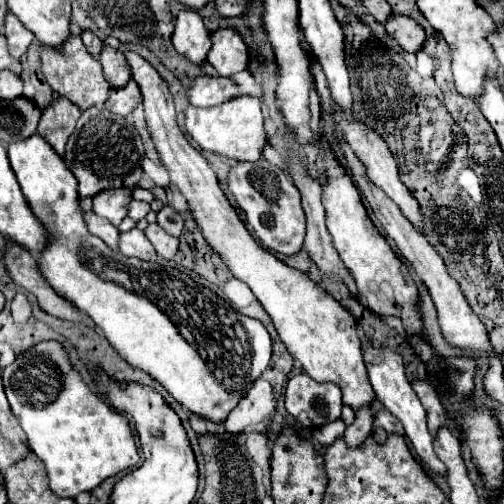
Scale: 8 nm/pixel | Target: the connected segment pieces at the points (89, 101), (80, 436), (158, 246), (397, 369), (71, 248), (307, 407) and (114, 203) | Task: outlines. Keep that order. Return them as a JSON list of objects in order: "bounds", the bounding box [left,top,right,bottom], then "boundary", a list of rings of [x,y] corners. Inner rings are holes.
[{"bounds":[41,36,111,110],"boundary":[[[69,36],[61,50],[43,46],[41,48],[41,70],[43,70],[43,76],[47,78],[47,82],[51,84],[51,88],[55,92],[59,92],[61,96],[69,98],[81,110],[87,110],[93,104],[105,102],[107,96],[109,96],[111,88],[109,88],[109,84],[107,84],[107,80],[103,76],[101,64],[99,64],[99,60],[89,56],[89,52],[85,50],[79,36]]]},{"bounds":[3,340,139,498],"boundary":[[[43,340],[31,346],[27,352],[19,354],[13,364],[3,368],[3,386],[13,414],[27,434],[29,448],[37,454],[39,460],[43,460],[47,468],[49,488],[57,496],[75,498],[79,492],[91,492],[103,480],[133,468],[139,462],[139,452],[127,418],[117,414],[95,392],[91,392],[91,388],[83,382],[81,374],[71,364],[63,344],[55,340]]]},{"bounds":[145,224,179,260],"boundary":[[[149,224],[149,226],[145,228],[145,236],[151,240],[151,244],[155,246],[155,250],[157,250],[157,254],[159,254],[161,258],[171,260],[171,258],[175,256],[177,248],[179,248],[179,240],[173,238],[173,236],[169,236],[161,226]]]},{"bounds":[363,348,447,478],"boundary":[[[369,348],[363,352],[365,358],[365,366],[367,366],[367,374],[369,374],[369,382],[375,390],[375,396],[383,402],[383,406],[403,424],[405,428],[405,436],[411,440],[417,456],[421,458],[421,462],[427,466],[429,472],[435,472],[443,478],[447,478],[447,466],[437,458],[435,450],[433,450],[433,436],[427,430],[427,422],[425,422],[425,408],[419,402],[419,398],[415,396],[415,390],[411,388],[407,374],[405,374],[405,366],[403,366],[403,358],[389,350],[389,348]]]},{"bounds":[7,134,271,422],"boundary":[[[35,134],[27,140],[13,142],[9,144],[7,152],[29,208],[47,230],[47,242],[39,254],[37,268],[51,284],[51,288],[81,312],[85,312],[95,322],[97,330],[107,338],[107,342],[129,364],[147,372],[189,412],[213,422],[223,422],[227,414],[237,406],[245,390],[269,366],[271,338],[265,326],[255,318],[247,318],[235,312],[223,298],[197,284],[177,268],[163,268],[159,264],[123,256],[121,252],[111,250],[101,238],[93,236],[87,230],[83,210],[79,206],[75,176],[41,136]]]},{"bounds":[285,372,341,428],"boundary":[[[307,372],[287,382],[285,408],[305,428],[317,428],[341,416],[341,390],[333,382],[315,382]]]},{"bounds":[93,188,131,226],"boundary":[[[109,188],[93,196],[93,212],[101,218],[107,218],[113,226],[119,226],[127,216],[127,204],[131,202],[131,190],[127,188]]]}]

